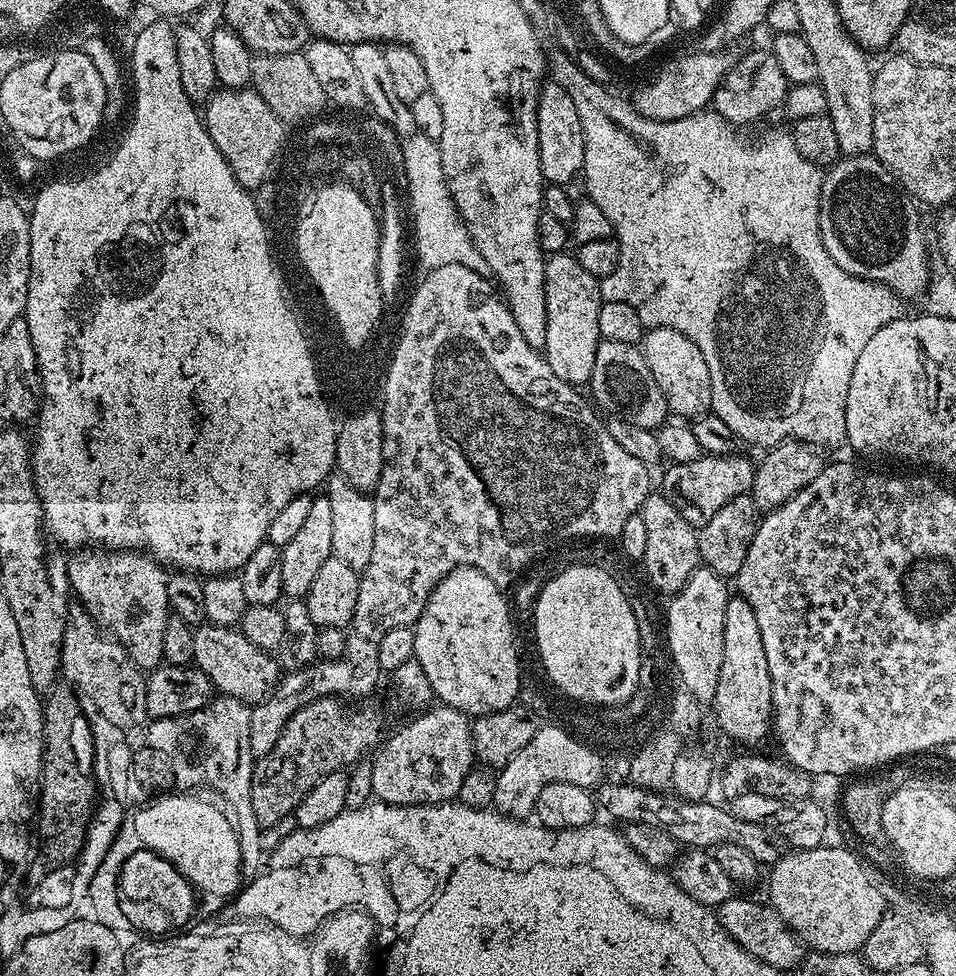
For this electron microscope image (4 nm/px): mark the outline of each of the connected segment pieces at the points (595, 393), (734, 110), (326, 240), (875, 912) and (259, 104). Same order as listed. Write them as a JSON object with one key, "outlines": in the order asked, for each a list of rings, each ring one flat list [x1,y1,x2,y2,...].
{"outlines":[[[601,340,598,354,594,354,591,388,591,399,602,412,608,412,609,417,617,416,626,422,634,422,634,426,653,430,669,419,666,398,662,390,658,390,658,382,654,382,654,374,650,374,650,366,646,366,646,358,635,344]],[[770,50,764,52,748,52,740,61,733,63,722,78,718,90,712,96,711,111,716,112,727,124,741,126,752,124,772,111,779,109,788,95,790,85,786,74,782,74,782,66]],[[343,182,339,187,334,187,326,191,325,195,320,198,319,204,316,204,316,208,313,208,312,216,304,220,303,228,300,229,300,248,299,252,303,253,305,264,308,268,311,268,311,274,315,277,316,283,320,285,320,288,324,291,324,296,327,296,328,304,331,305,332,311,336,313,336,317,339,317,340,324,343,325,344,336,347,336,347,340,351,341,352,345,360,345,365,336,368,336,369,328,372,325,372,321,381,323,382,314,380,311,384,308,386,303,386,297,380,290,380,283,378,282,378,274,376,273,376,263,378,262,378,250,380,249,380,226,378,223,378,212,375,207,371,208,370,205,364,201,364,196,356,188,351,188,351,183]],[[801,848,789,851,767,869,768,896,767,903,787,922,788,927,804,941,814,952,859,953,864,947,866,938,874,932,874,926,886,915,884,892,868,877,860,860,848,848]],[[220,88,208,97,202,108,204,128,214,146,226,158,234,178,246,190,256,190,267,181,269,160,286,139,286,125,262,102,255,88]]]}

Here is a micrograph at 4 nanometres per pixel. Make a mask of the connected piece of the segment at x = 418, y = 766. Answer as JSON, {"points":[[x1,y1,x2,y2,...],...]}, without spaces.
{"points":[[432,706,413,716,416,717,405,728,389,735,371,757,372,795,382,804,455,801,460,795,462,778,474,767,472,720,467,712,447,706]]}

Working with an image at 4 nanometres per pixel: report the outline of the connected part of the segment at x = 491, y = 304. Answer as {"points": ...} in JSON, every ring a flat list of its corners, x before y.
{"points":[[451,264,450,266,438,266,431,269,427,273,428,277,421,282,416,288,416,293,408,300,408,309,404,312,404,325,401,326,400,341,396,344,396,349,392,352,392,361,389,362,388,368,386,367,386,375,382,380,382,389,384,388,384,408,382,407,382,426,384,427,384,441,382,442,382,458,384,465,382,466,382,478,378,478,378,486,374,489,372,496,372,505,374,506,374,551,370,553,370,562,366,566,366,570,360,573,360,589,358,590,358,606,354,606,354,618,347,626,346,646,348,651,338,660,321,660,317,659,314,664,306,664,302,668,294,668,285,671,280,677,280,682,277,684,276,689,271,692,264,700,253,703,251,705,252,717,250,718,250,750,253,757,259,758,270,754,270,750,274,750,274,742,278,742,278,734,282,734,282,730,286,726,286,722,290,722,290,718,298,710,302,710,302,706,306,706,310,702,314,702,318,698,326,698,327,696,336,696,343,694,348,696,368,696,376,688,376,683,382,679,382,673,378,666,378,645,382,642,382,638,390,630,394,630,394,626,412,626,415,625,416,619,422,614,422,610,426,606,426,602,430,598,432,591,438,586,438,582,442,578,446,578,446,574,450,574,456,568,477,568,486,574,486,578,490,578,502,590,507,589,509,586,517,583,518,577,516,575,523,573,529,567,527,565,539,554,544,548,544,543,547,540,552,540,556,535,561,532,564,536,612,536,612,538,619,537,622,526,626,526,626,518,637,515,640,509,644,507,644,500,650,495,650,488,648,488,648,472,650,472,649,465,638,462,638,458,634,458,630,454,626,454,626,450,622,450,622,446,618,446,618,442,614,442,614,438,610,438,608,433,607,423,602,419,596,417,598,415,597,409,593,407,587,399,580,400,580,396,575,387,566,382,562,382,562,378,558,378,558,374,554,374,554,370,550,370,547,360,537,349,530,346,530,342,526,342,526,338,522,338,522,330,518,330,518,326,514,322,514,314,507,306,507,303,499,295,498,297,492,293,493,281,487,275,470,270,466,266,458,266]]}

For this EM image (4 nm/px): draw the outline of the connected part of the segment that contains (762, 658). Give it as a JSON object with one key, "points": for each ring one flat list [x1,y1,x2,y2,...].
{"points":[[733,595,726,602,726,630,722,634,722,670,718,674,718,690,714,701,716,720,732,740,744,746,756,746,759,740,769,739,772,722,772,695,770,694,770,666,766,666,766,646,762,646,762,630,754,618,754,606,740,595]]}

